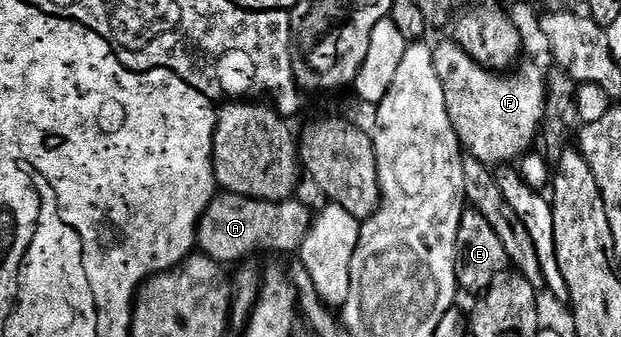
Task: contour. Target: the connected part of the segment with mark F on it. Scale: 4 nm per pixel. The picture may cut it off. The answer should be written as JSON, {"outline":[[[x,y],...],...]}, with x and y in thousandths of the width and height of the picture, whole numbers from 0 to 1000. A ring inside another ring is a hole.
{"outline":[[[723,113],[697,142],[697,181],[700,220],[713,249],[713,291],[720,303],[720,338],[726,350],[726,374],[739,409],[744,442],[754,460],[789,493],[813,493],[821,481],[837,478],[839,466],[860,436],[858,412],[862,418],[866,412],[876,350],[879,217],[871,202],[868,208],[858,190],[841,187],[818,220],[789,214],[787,205],[767,190],[736,128]]]}

